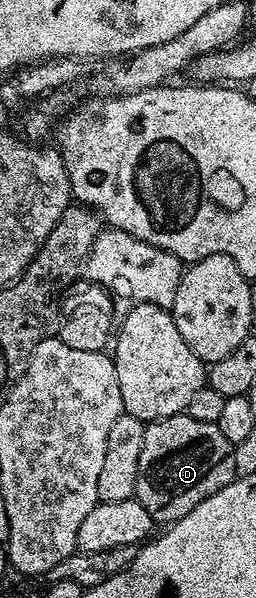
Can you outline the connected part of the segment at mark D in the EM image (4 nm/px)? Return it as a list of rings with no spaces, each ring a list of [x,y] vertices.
[[[185,412],[146,423],[134,499],[149,512],[152,523],[181,521],[201,500],[209,500],[236,477],[235,447],[225,440],[218,424],[193,420]]]

